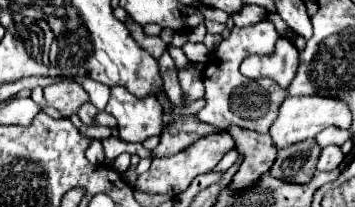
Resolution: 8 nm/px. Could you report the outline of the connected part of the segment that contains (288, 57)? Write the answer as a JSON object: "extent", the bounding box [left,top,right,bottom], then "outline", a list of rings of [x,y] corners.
{"extent":[254,38,300,88],"outline":[[[278,38],[276,52],[272,56],[262,56],[260,66],[254,66],[254,80],[258,76],[272,76],[280,88],[288,88],[296,76],[300,58],[294,44],[286,38]]]}

